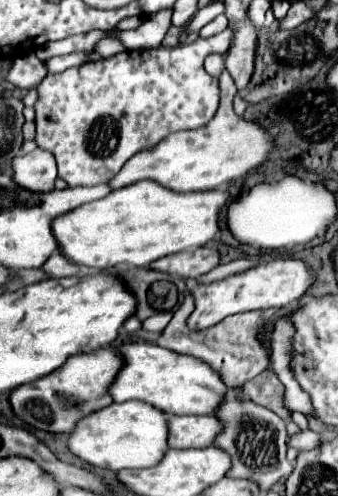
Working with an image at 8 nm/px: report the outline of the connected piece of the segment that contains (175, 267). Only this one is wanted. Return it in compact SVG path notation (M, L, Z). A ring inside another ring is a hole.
M200 247L196 251L182 251L182 253L166 255L158 261L154 261L150 265L150 269L162 271L162 273L174 273L174 275L188 279L188 277L200 277L200 275L208 273L210 269L214 269L218 265L218 261L220 261L220 257L218 257L216 249Z

